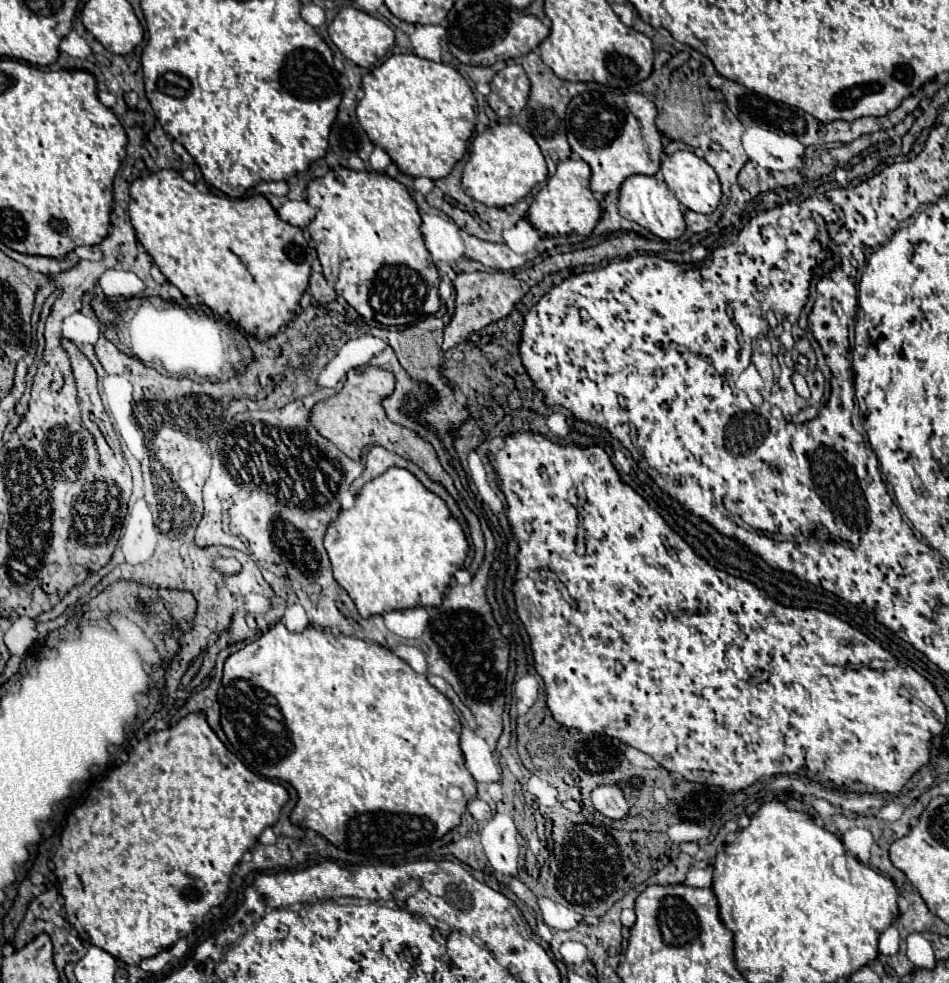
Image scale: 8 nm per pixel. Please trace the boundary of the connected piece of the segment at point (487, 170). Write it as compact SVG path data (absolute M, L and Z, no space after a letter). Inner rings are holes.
M493 124L473 138L469 160L463 170L467 196L493 208L505 208L525 198L537 184L547 180L547 164L537 142L519 124Z

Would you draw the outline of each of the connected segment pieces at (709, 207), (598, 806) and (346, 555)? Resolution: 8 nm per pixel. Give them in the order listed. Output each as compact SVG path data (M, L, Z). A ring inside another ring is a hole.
M675 152L671 156L665 156L661 162L661 174L669 186L669 190L677 196L677 200L687 206L693 212L711 214L719 206L721 198L721 182L715 174L715 170L693 152Z
M601 784L592 791L591 798L595 809L613 820L625 818L631 808L631 804L625 804L625 786L621 784Z
M391 466L363 486L355 498L355 506L341 512L327 528L325 548L331 558L335 580L349 592L363 618L415 606L439 606L453 574L463 568L469 552L467 536L447 504L437 494L429 492L409 470L399 466Z

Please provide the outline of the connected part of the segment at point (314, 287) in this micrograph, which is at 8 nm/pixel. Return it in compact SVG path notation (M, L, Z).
M311 274L311 284L309 284L309 292L311 296L319 302L319 304L329 304L337 298L337 292L327 284L327 280L323 278L323 274Z

